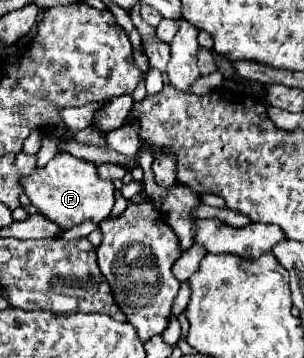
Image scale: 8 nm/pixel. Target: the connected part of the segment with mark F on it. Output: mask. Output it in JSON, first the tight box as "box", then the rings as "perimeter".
{"box":[23,154,115,230],"perimeter":[[[57,154],[45,168],[37,168],[37,172],[25,176],[23,190],[29,196],[31,204],[37,206],[39,212],[55,222],[61,230],[69,230],[85,220],[99,224],[111,214],[115,204],[113,182],[101,180],[97,176],[95,164],[79,160],[71,154]]]}

